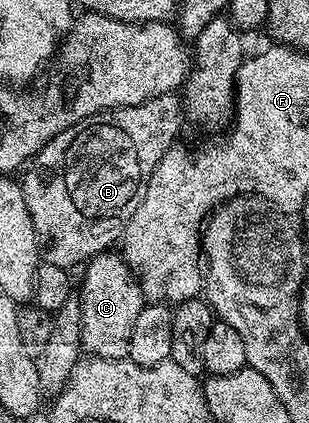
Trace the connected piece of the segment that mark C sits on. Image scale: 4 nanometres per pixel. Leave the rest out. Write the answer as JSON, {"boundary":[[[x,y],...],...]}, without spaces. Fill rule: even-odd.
{"boundary":[[[110,249],[108,251],[100,251],[95,258],[89,260],[84,264],[83,272],[85,276],[82,277],[81,283],[79,279],[79,302],[81,305],[81,346],[86,356],[95,359],[128,359],[129,350],[131,349],[131,333],[135,329],[135,321],[139,317],[139,313],[145,308],[147,302],[145,294],[141,291],[141,282],[138,281],[137,276],[132,267],[129,266],[129,262],[126,261],[124,254],[118,253],[116,250]]]}

